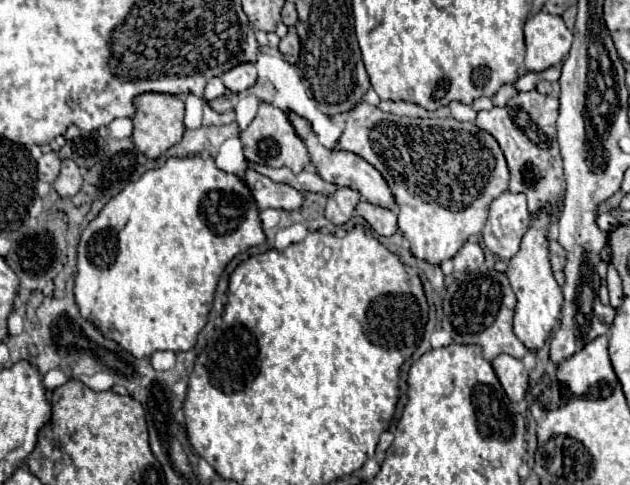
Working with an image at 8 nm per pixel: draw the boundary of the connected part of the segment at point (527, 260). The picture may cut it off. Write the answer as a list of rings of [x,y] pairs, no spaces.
[[[555,205],[541,207],[529,225],[529,231],[525,233],[521,241],[519,253],[509,261],[507,267],[507,277],[511,281],[511,287],[517,295],[517,307],[515,307],[515,335],[517,339],[531,351],[537,351],[543,347],[547,337],[551,335],[553,325],[559,319],[561,305],[563,305],[563,293],[561,287],[557,285],[551,263],[549,263],[549,243],[547,243],[547,231],[555,223],[553,217]]]

